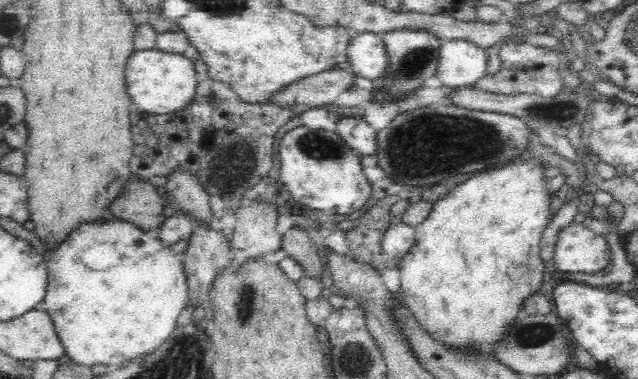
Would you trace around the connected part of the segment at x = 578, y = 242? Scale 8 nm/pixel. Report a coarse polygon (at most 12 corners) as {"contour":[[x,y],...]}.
{"contour":[[583,222],[561,232],[554,273],[596,274],[611,263],[603,235]]}

